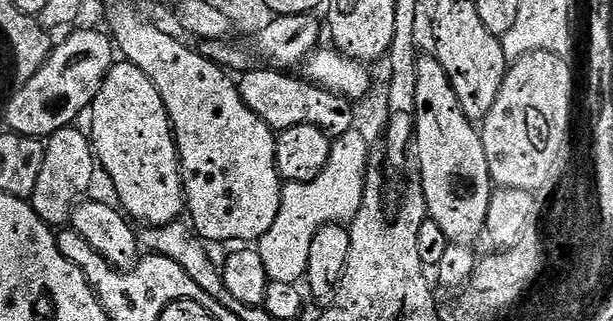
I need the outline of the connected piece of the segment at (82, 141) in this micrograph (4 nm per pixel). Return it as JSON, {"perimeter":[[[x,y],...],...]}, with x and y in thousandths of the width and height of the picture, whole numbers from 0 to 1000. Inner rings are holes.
{"perimeter":[[[127,396],[91,408],[85,439],[86,449],[116,452],[116,464],[103,489],[75,486],[72,520],[65,520],[65,558],[59,558],[59,595],[46,623],[67,688],[88,707],[93,704],[93,688],[113,692],[116,685],[116,654],[124,629],[145,604],[147,561],[157,523],[157,480],[145,424],[135,405],[132,414]]]}

